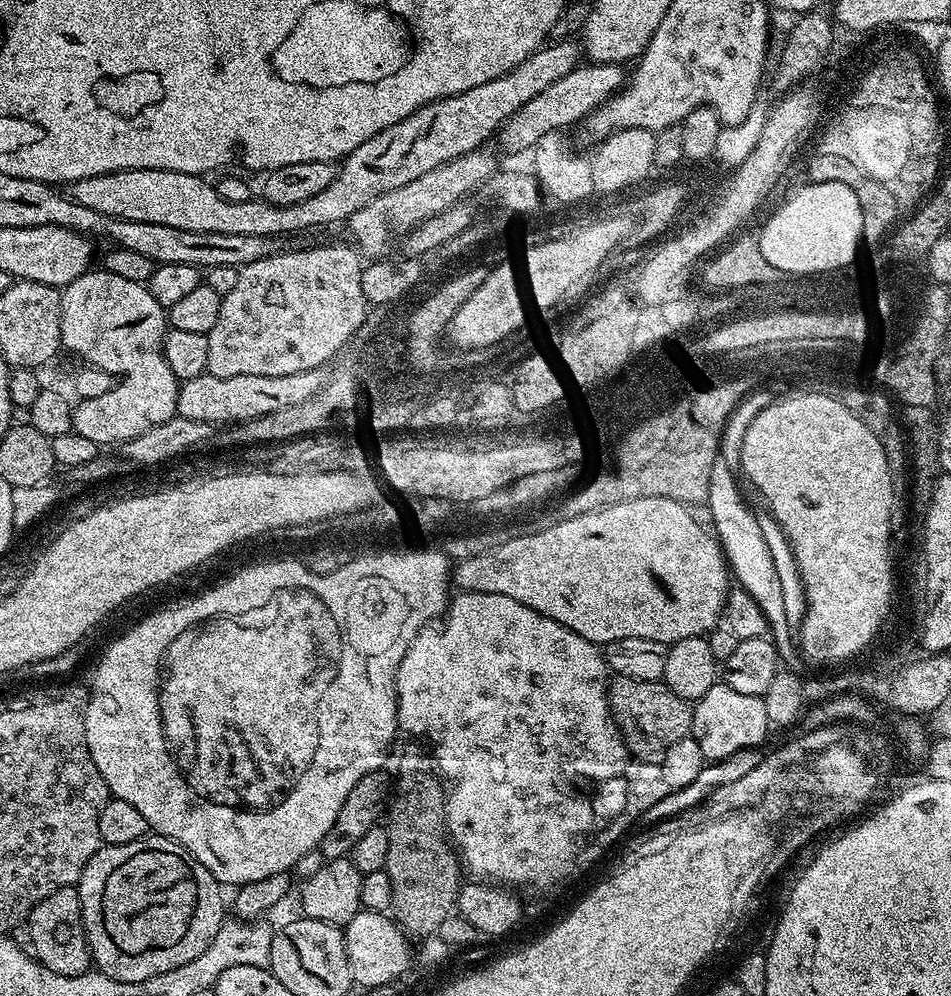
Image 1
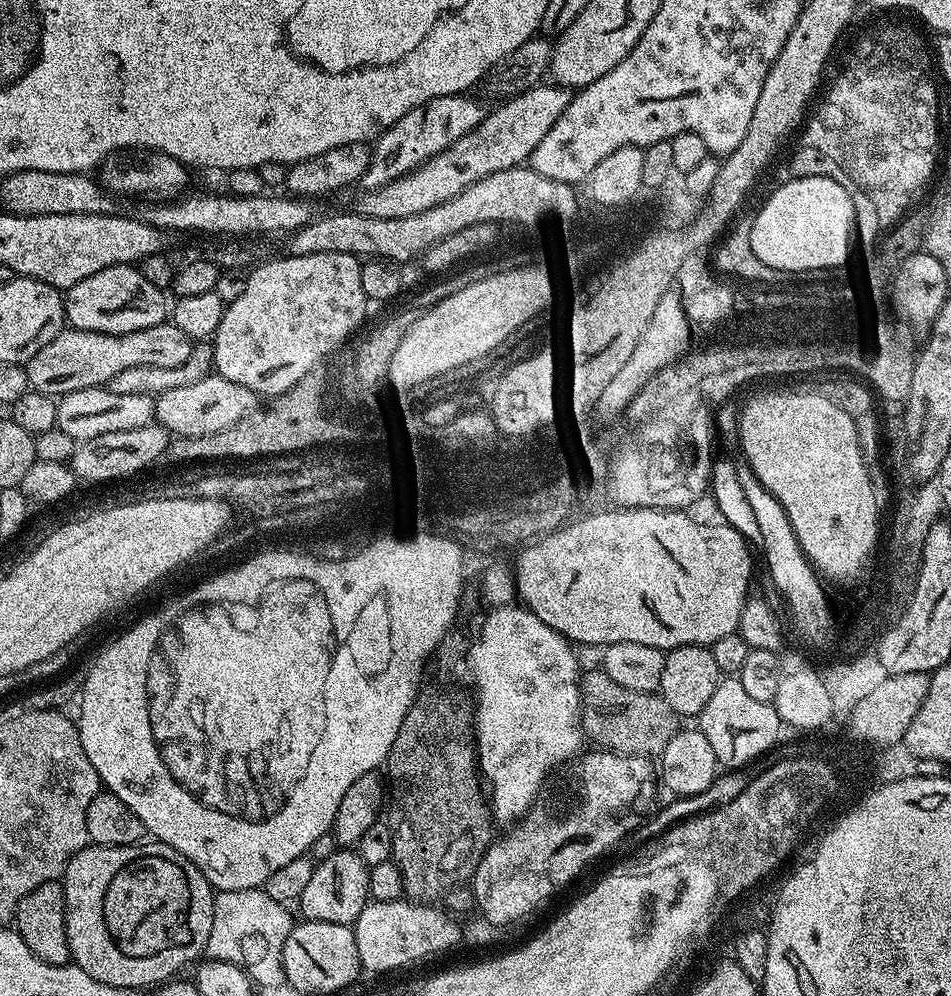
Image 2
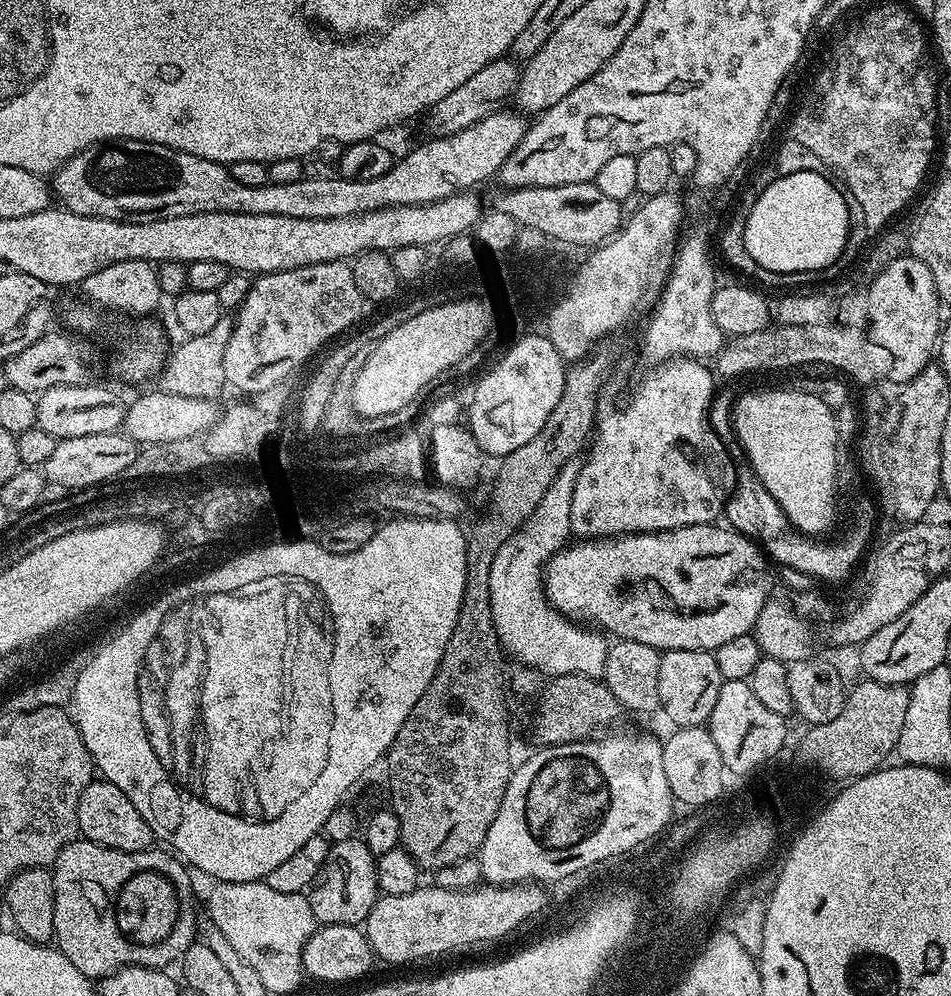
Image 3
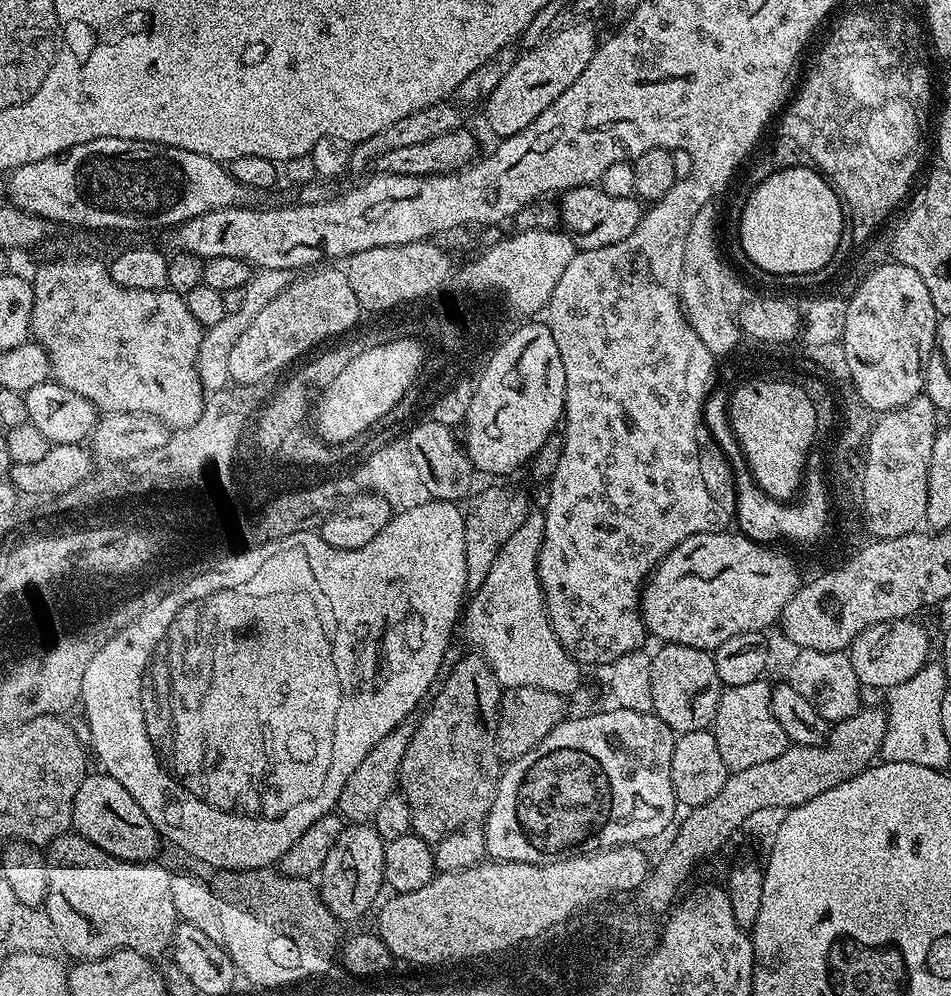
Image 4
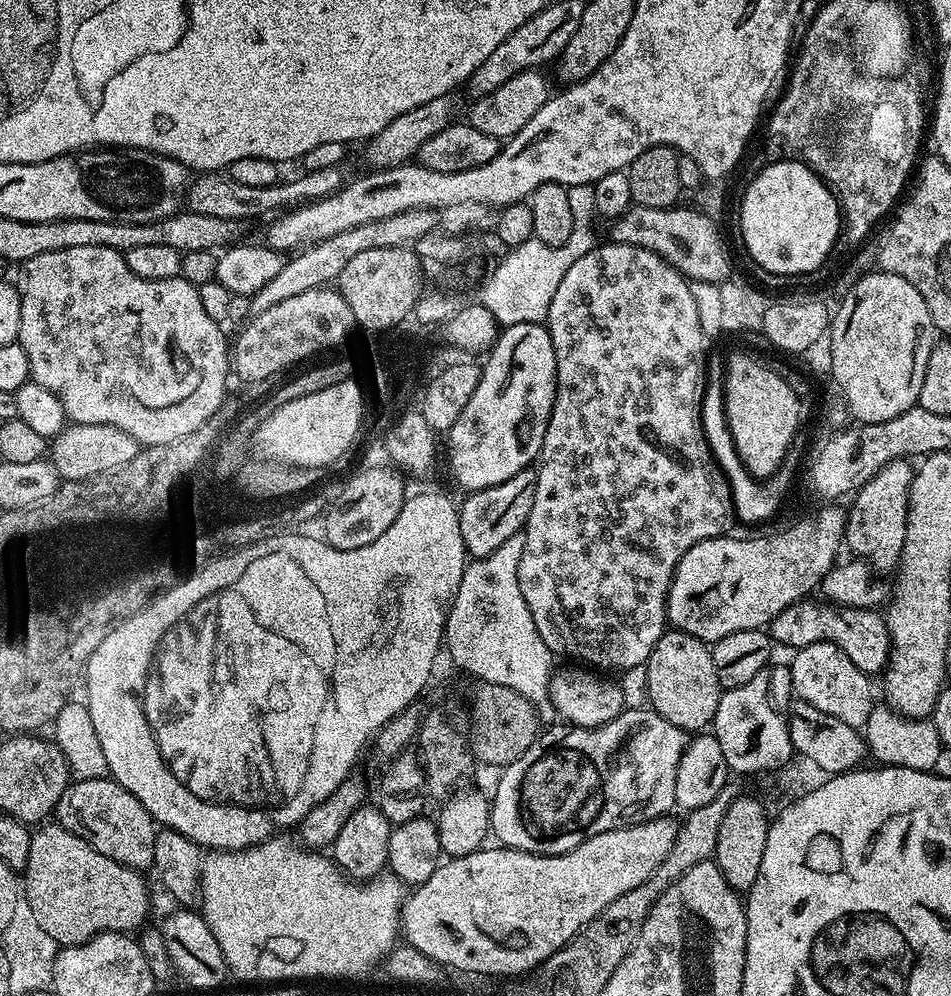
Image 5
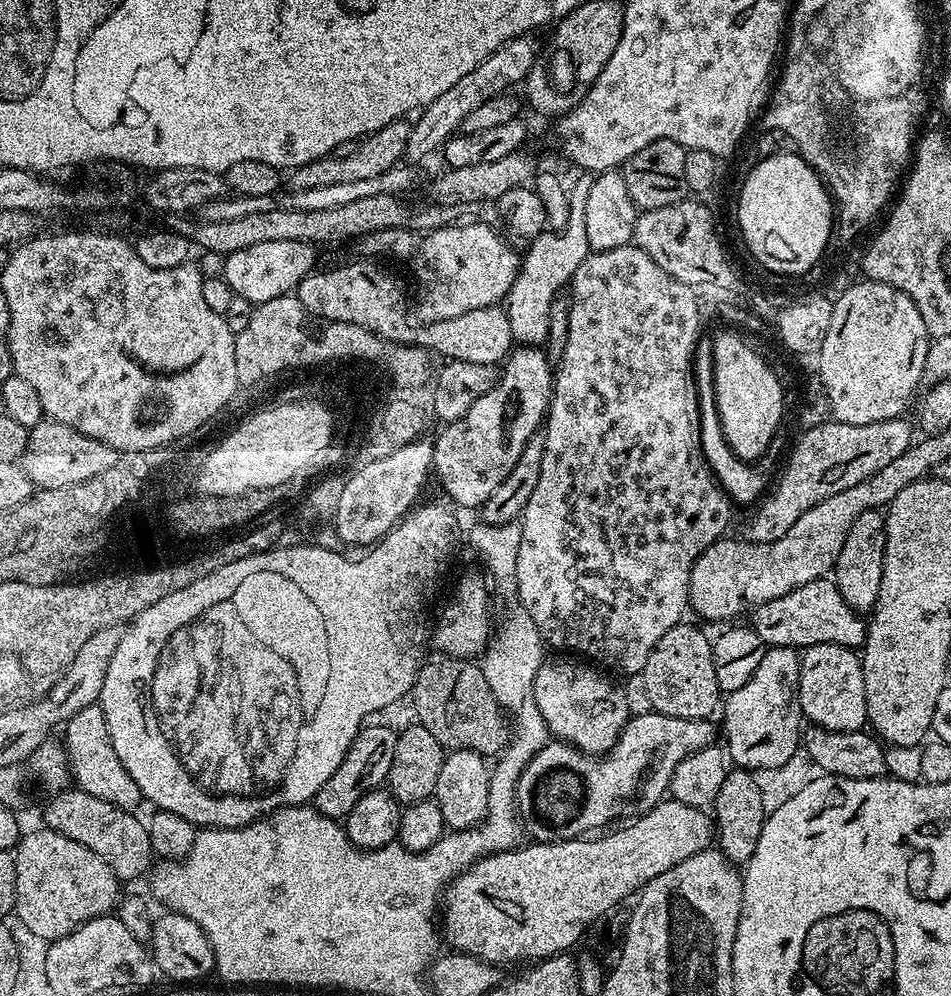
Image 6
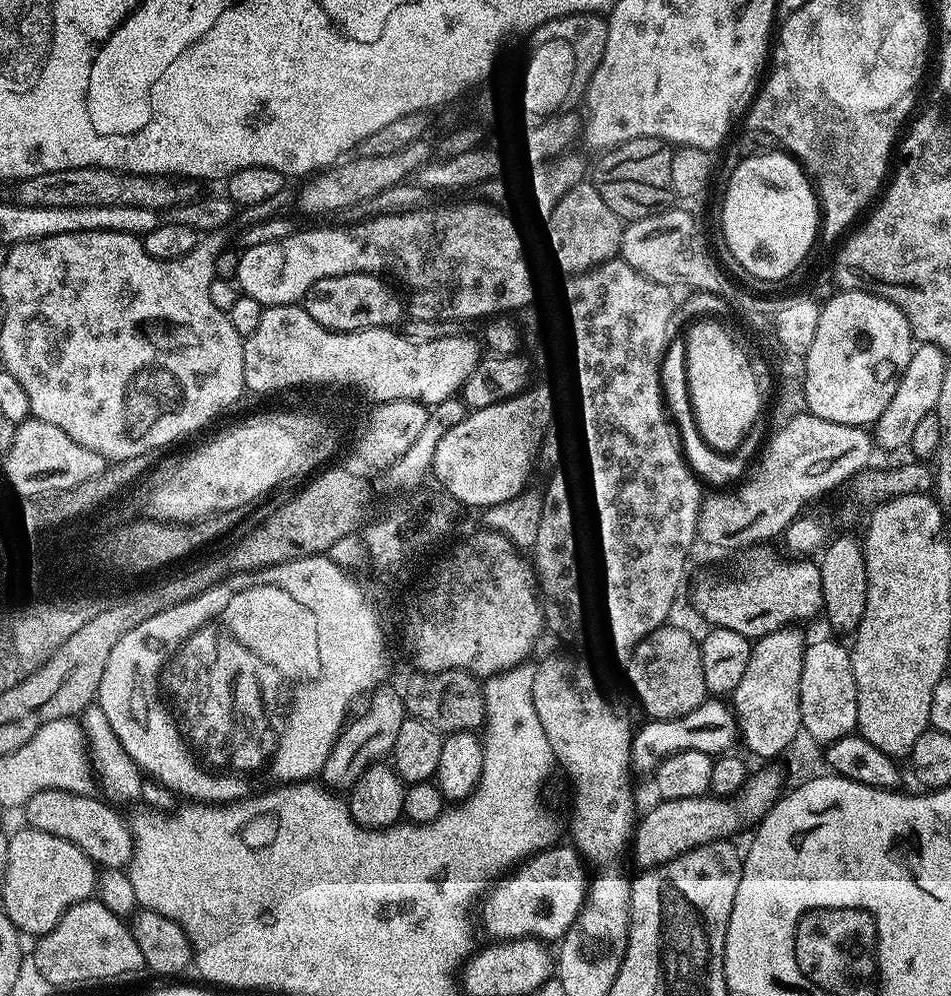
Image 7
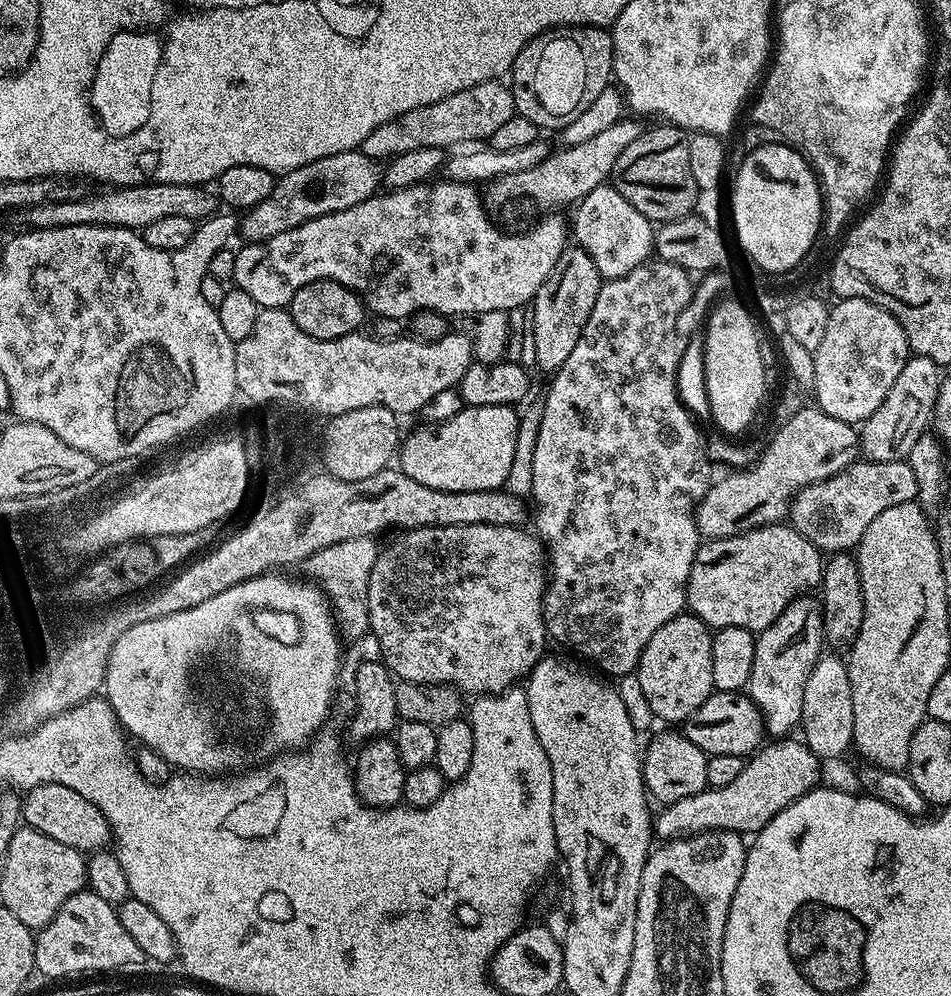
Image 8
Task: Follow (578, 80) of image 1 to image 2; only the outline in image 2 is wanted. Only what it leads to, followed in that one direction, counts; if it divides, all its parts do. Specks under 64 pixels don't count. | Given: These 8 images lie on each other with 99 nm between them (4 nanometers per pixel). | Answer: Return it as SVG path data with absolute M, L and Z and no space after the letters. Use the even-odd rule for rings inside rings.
M541 82L522 94L507 97L503 102L497 103L500 105L493 112L491 109L485 114L482 122L478 126L474 126L474 130L470 130L470 134L458 138L458 142L454 142L454 146L442 150L442 154L430 158L410 174L406 174L394 182L386 182L386 186L361 191L359 193L361 196L354 204L354 211L374 218L406 218L410 214L422 214L422 210L430 210L434 206L462 194L462 190L474 186L474 182L486 178L490 174L498 174L498 170L521 167L531 157L538 142L542 142L542 138L546 138L546 134L550 134L550 126L554 126L554 122L558 122L558 118L562 116L562 110L566 110L572 97L573 93L569 89L557 86L552 82Z

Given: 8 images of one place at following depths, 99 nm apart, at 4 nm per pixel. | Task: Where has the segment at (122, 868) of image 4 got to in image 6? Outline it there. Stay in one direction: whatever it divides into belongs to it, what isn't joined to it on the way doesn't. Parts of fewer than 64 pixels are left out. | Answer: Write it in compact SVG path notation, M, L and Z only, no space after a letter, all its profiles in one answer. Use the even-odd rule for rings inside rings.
M40 826L37 832L25 831L19 844L14 849L16 862L16 907L14 916L26 930L38 934L38 938L46 941L57 940L70 934L78 926L82 926L95 916L109 915L118 903L122 892L121 881L117 880L114 870L94 854L94 850L86 850L82 842L74 842L74 838L66 838L66 834L58 834L54 830Z

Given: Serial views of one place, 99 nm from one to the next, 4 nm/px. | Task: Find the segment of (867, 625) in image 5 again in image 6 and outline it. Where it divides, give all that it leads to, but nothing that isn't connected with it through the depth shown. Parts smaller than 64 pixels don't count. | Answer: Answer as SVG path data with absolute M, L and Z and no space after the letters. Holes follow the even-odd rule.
M832 578L806 582L778 598L759 604L757 608L751 609L751 616L751 628L766 646L773 648L803 650L812 644L837 644L843 648L860 650L868 637L865 617L846 606Z

